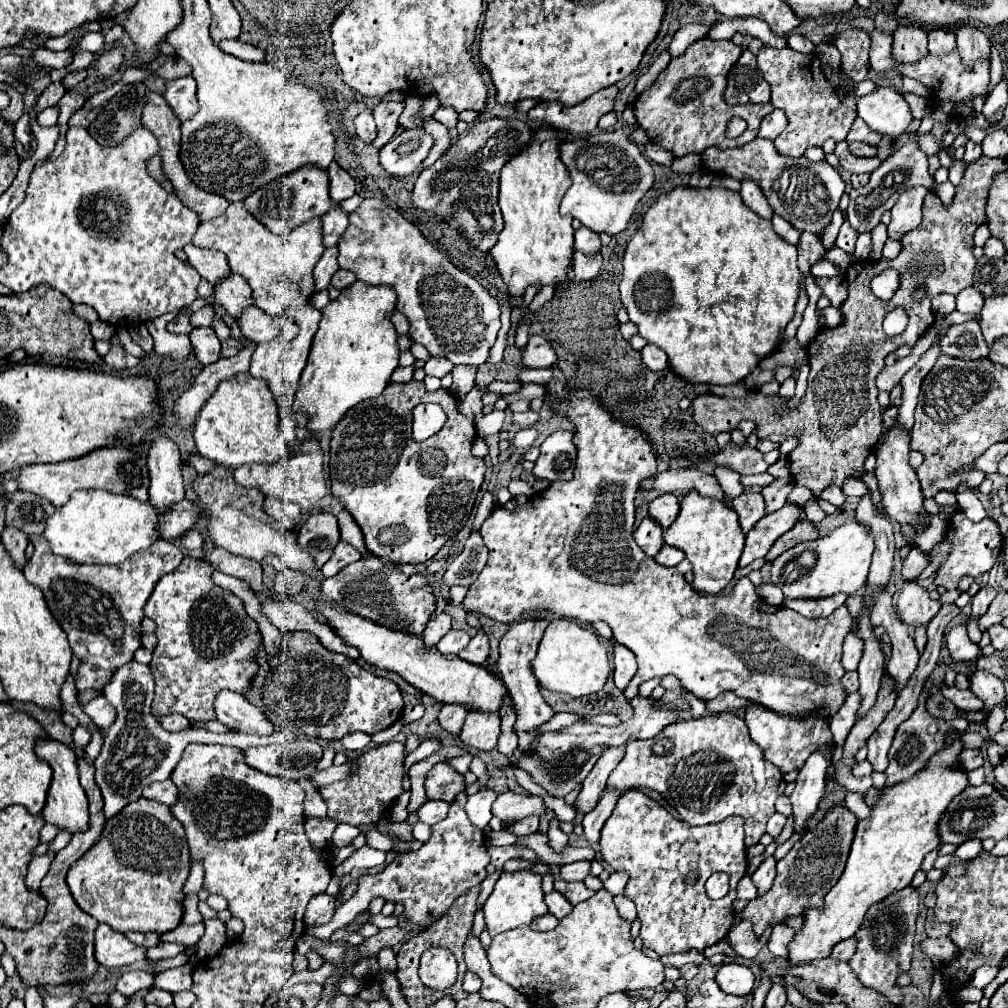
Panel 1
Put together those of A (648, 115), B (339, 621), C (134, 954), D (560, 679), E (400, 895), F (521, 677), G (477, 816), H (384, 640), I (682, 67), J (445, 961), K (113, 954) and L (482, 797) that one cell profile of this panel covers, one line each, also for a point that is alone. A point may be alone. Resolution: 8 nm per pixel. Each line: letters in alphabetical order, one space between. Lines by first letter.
A I
B H
C K
D
E
F
G L
J

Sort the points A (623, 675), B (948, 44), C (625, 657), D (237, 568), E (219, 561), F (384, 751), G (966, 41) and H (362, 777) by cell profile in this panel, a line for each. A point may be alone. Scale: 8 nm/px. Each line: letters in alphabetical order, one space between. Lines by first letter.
A C
B
D E
F H
G

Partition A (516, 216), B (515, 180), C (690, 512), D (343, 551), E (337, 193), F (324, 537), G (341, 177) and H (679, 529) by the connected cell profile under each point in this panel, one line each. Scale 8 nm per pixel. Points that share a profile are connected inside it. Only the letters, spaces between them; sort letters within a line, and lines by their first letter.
A B
C H
D
E G
F

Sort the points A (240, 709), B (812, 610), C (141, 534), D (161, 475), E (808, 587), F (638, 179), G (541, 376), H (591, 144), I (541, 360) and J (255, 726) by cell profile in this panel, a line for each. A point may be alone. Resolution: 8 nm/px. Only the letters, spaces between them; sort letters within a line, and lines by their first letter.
A J
B
C
D
E
F H
G
I

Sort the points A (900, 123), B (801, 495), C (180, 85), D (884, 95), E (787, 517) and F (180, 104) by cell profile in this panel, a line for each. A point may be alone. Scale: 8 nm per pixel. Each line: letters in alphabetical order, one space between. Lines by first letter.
A D
B
C F
E

